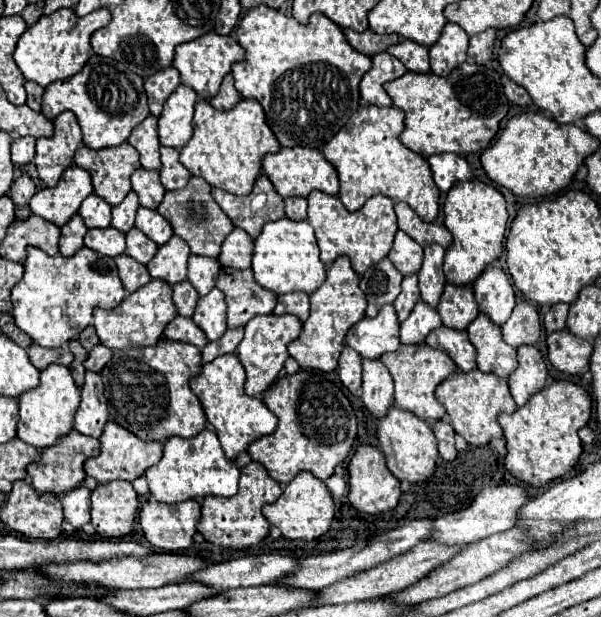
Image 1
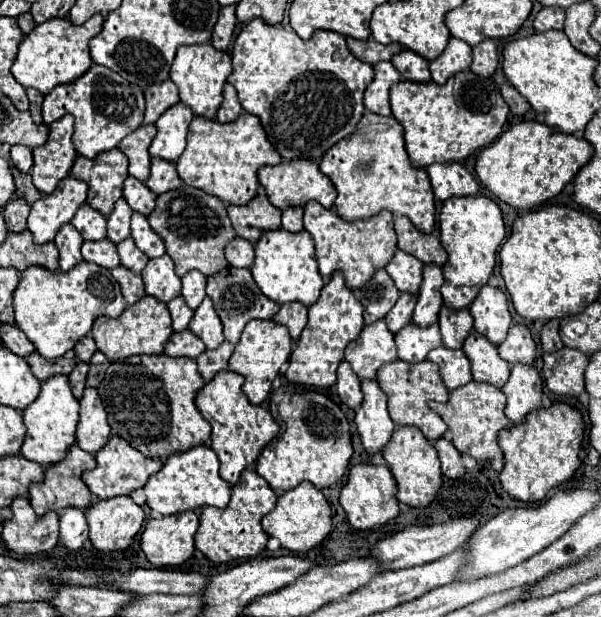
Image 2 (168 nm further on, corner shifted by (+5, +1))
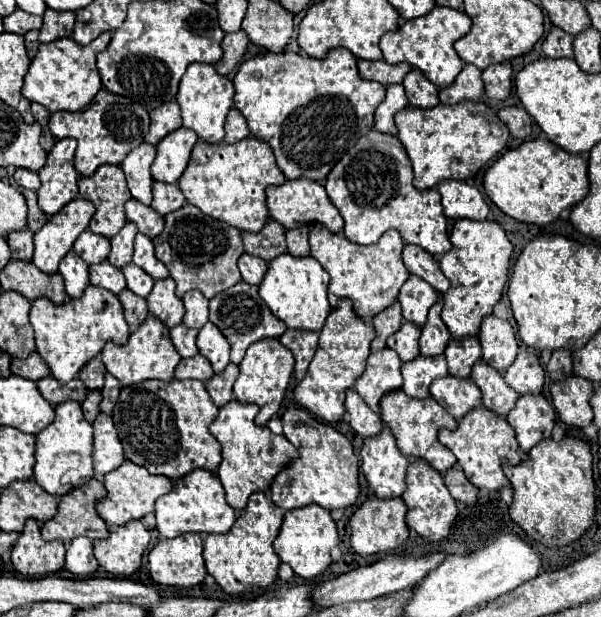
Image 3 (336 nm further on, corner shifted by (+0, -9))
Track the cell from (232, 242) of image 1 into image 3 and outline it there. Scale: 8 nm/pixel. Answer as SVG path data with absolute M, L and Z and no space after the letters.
M243 253L239 257L239 271L241 271L241 277L243 277L245 283L259 285L263 281L265 273L267 273L267 261Z

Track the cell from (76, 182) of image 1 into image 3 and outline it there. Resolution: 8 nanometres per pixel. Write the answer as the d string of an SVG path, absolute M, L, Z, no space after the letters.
M75 199L59 215L53 215L41 231L35 233L33 265L47 275L57 273L61 259L73 249L75 239L89 227L95 207L85 199Z

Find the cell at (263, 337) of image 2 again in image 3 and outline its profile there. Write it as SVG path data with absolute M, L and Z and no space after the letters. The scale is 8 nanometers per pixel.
M261 339L261 341L253 343L247 349L245 359L239 365L241 373L239 373L237 381L235 381L233 395L235 395L235 399L239 403L255 403L255 405L259 405L259 413L255 417L257 425L267 425L267 421L279 411L285 389L287 389L291 373L293 373L293 363L295 363L293 355L277 339Z

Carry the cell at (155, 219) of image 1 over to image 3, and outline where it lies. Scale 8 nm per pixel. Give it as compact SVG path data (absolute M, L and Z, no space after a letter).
M137 235L135 239L135 253L133 253L133 263L137 267L141 267L151 279L159 281L159 279L165 279L169 277L169 271L167 267L163 267L161 263L157 263L155 259L155 253L153 253L153 243L145 237L145 235Z

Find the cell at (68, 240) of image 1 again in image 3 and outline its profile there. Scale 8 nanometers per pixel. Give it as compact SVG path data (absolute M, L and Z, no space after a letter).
M71 251L67 259L59 265L59 273L65 279L65 291L71 299L77 299L83 295L83 289L89 285L89 267Z

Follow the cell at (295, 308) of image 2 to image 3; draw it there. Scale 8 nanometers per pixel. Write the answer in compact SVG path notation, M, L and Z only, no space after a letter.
M285 331L283 339L279 339L295 357L295 383L299 383L307 367L317 351L317 335L311 335L309 331Z

